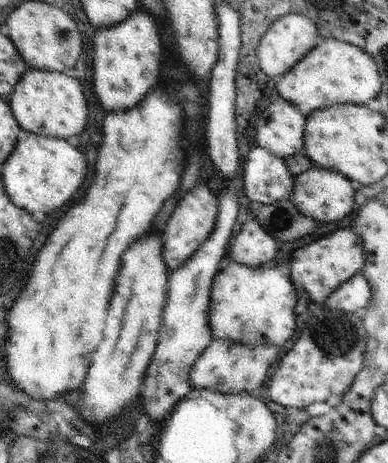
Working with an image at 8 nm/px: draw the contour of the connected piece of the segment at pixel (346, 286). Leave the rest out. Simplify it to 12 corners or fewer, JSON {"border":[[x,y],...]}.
{"border":[[357,273],[331,292],[325,309],[356,314],[369,304],[365,276]]}

